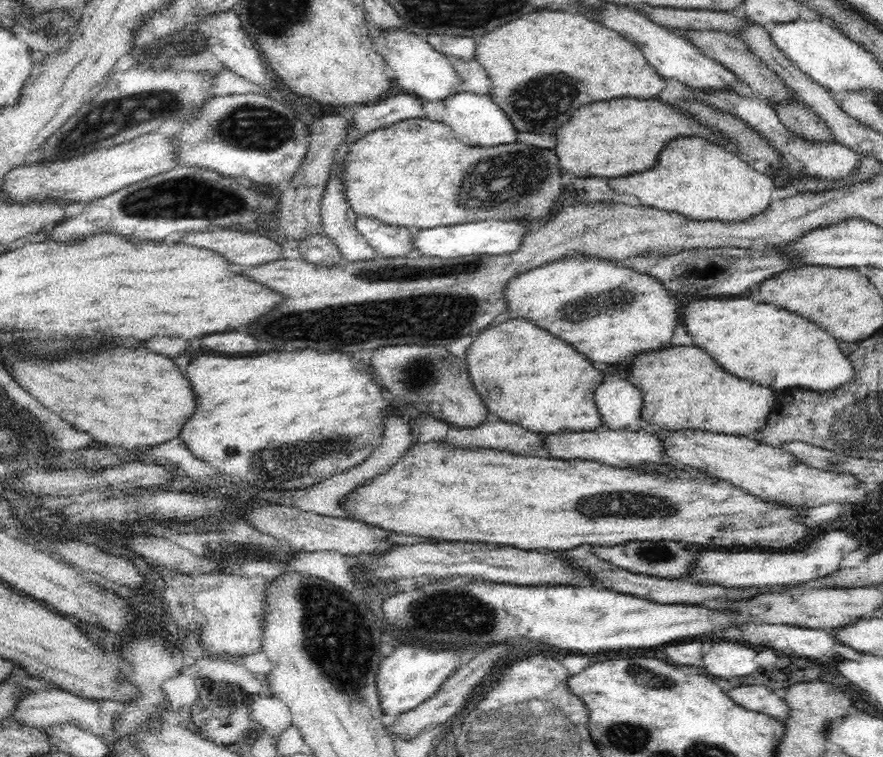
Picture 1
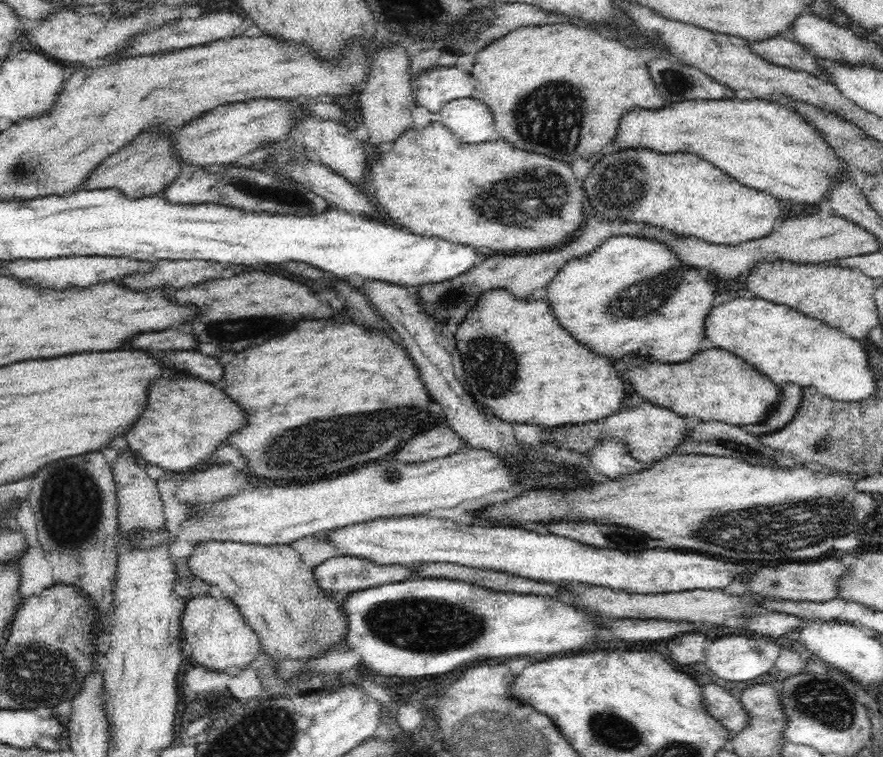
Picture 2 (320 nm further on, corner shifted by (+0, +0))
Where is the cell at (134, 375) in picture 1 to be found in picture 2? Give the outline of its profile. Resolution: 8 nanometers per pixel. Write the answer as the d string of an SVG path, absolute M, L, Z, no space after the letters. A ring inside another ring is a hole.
M200 378L186 380L154 380L154 386L148 388L146 408L142 416L119 435L129 442L128 448L143 463L156 464L165 470L186 472L198 464L204 464L224 442L230 432L238 432L246 420L246 412L234 404L220 388ZM172 386L180 386L172 390Z

